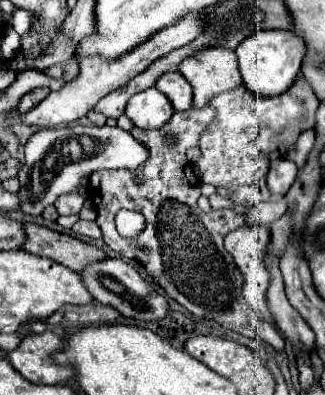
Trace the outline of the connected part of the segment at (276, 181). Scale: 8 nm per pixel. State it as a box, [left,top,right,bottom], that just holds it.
[267,159,297,197]

